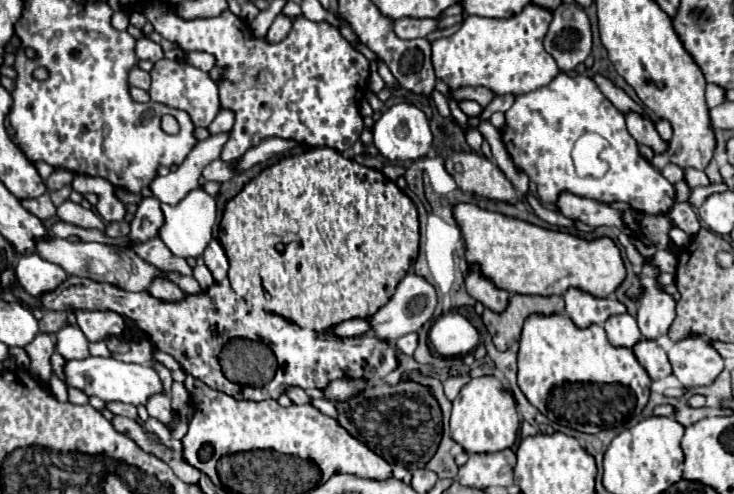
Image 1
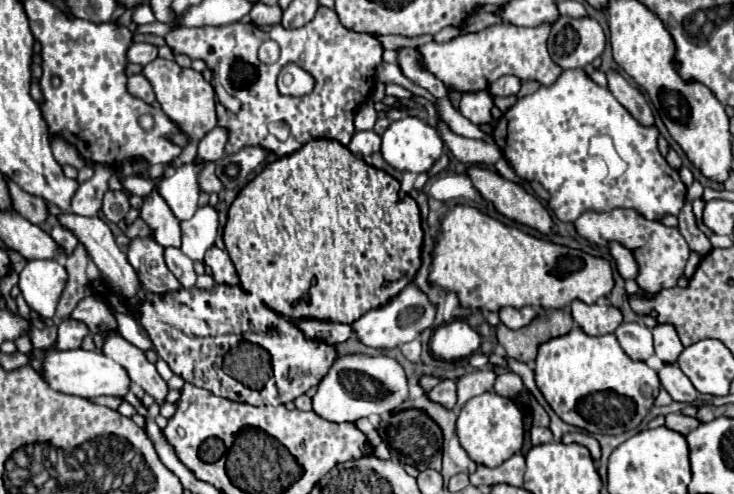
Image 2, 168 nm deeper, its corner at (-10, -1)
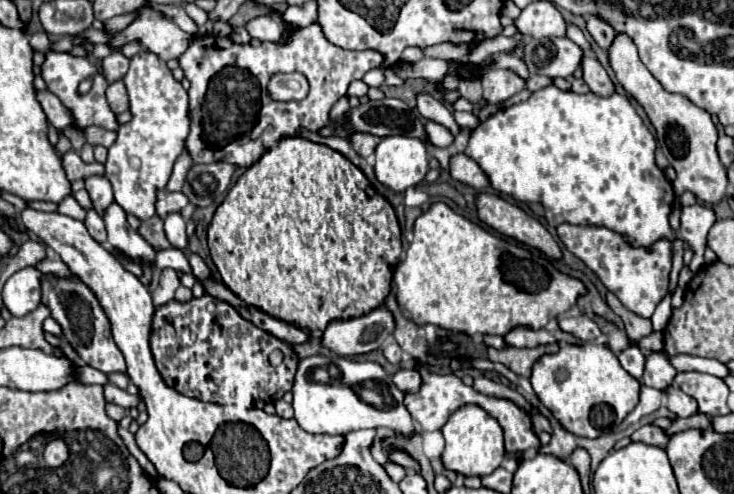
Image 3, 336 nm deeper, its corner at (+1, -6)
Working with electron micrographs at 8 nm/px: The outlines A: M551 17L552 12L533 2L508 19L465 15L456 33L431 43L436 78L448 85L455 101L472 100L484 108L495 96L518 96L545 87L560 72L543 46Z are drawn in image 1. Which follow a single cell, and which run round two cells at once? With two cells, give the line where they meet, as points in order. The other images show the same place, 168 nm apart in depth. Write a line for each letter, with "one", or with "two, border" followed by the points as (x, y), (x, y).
A: two, border (451, 90), (460, 86), (481, 85), (486, 86), (495, 95)

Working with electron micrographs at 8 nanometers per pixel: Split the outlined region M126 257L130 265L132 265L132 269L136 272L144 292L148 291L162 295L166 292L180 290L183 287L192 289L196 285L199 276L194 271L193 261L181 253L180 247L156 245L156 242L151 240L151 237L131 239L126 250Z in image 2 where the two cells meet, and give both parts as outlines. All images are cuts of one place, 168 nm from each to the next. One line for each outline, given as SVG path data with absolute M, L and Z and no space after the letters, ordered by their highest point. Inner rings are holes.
M137 237L129 243L126 257L136 272L144 292L162 295L183 288L166 266L163 252L164 247L156 245L151 237Z
M164 247L163 256L166 266L168 266L170 272L176 276L176 279L182 287L192 289L192 287L196 285L199 276L196 274L196 271L194 271L193 261L181 253L180 247Z

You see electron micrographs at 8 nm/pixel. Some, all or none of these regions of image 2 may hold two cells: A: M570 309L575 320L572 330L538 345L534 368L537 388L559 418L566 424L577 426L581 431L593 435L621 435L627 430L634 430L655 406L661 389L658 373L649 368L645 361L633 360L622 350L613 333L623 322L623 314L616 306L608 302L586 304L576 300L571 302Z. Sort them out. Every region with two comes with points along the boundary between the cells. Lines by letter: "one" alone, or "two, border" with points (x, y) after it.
A: two, border (575, 325), (577, 324), (585, 333), (592, 335), (612, 333)

